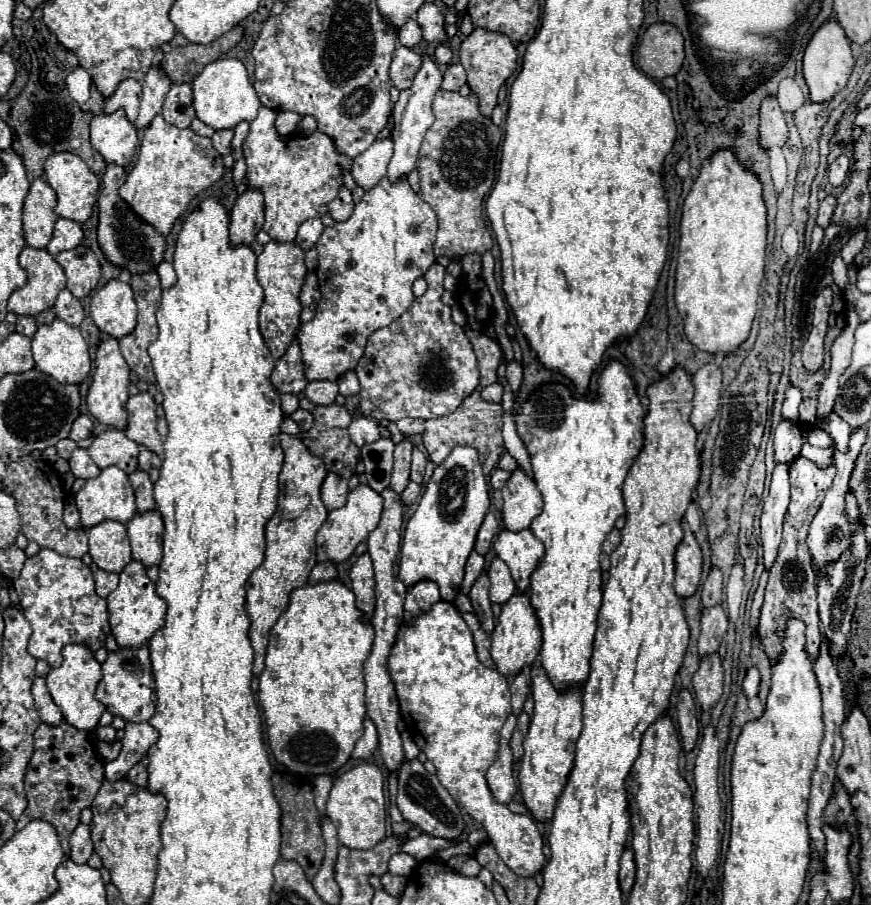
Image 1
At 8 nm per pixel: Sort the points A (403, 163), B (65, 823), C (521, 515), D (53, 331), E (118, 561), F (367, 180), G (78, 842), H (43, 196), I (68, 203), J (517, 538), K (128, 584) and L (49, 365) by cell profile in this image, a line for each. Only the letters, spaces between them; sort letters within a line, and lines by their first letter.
A
B
C
D L
E
F
G
H
I
J
K

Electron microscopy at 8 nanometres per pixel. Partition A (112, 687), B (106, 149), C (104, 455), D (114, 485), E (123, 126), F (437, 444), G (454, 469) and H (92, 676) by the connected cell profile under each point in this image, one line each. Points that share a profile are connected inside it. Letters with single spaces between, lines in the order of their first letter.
A
B E
C
D
F
G
H

